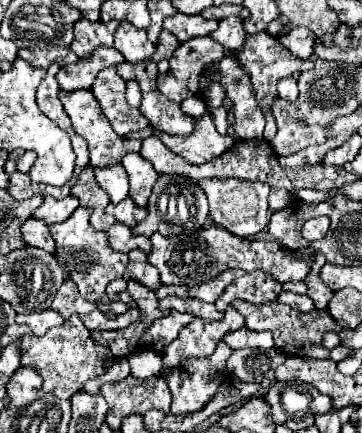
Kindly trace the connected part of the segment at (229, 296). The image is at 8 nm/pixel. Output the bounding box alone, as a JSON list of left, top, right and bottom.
[216,272,282,312]

